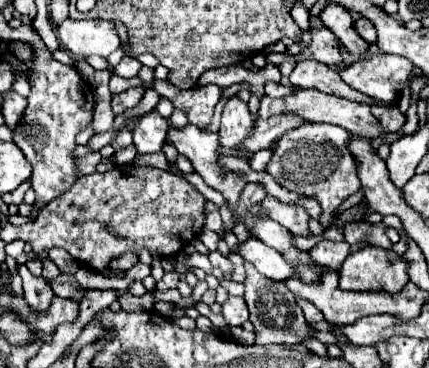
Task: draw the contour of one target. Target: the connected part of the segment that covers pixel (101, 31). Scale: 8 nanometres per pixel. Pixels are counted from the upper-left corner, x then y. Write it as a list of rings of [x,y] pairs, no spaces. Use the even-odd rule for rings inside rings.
[[[64,20],[58,28],[58,38],[62,46],[76,58],[86,58],[92,54],[108,56],[120,48],[120,40],[112,22],[106,20]]]

